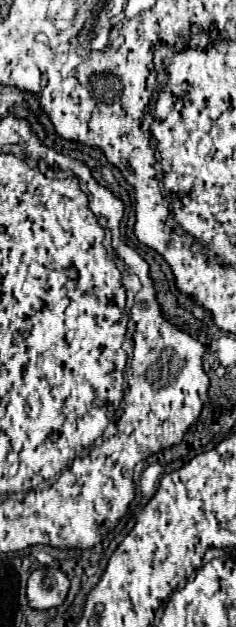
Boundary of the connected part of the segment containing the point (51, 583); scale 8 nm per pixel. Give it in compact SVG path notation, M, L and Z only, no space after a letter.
M40 567L32 571L28 579L26 597L32 609L46 611L52 607L60 607L64 603L68 587L70 587L70 581L60 569Z

